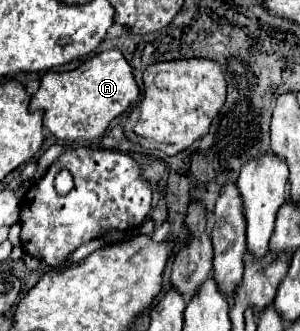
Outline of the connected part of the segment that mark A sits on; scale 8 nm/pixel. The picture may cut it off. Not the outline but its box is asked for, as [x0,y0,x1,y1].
[28,50,140,142]

